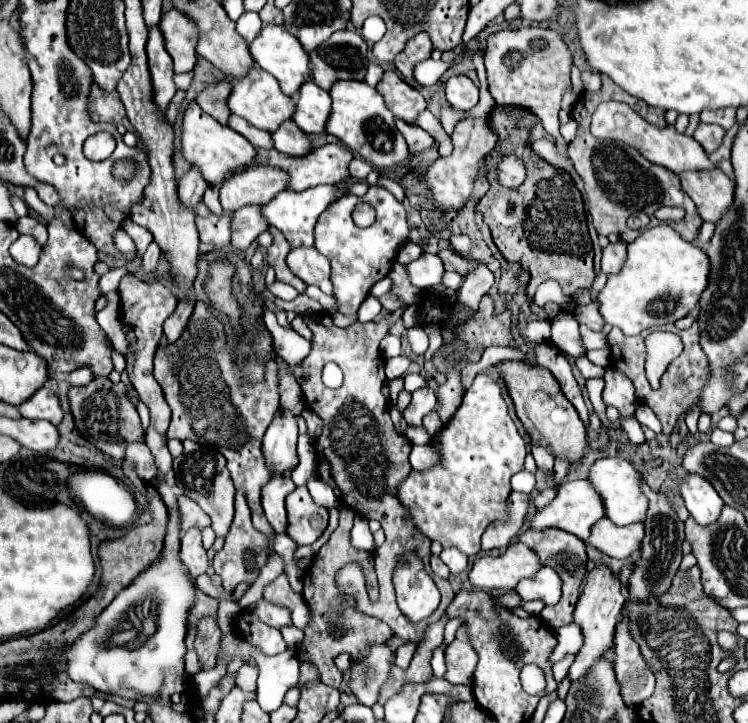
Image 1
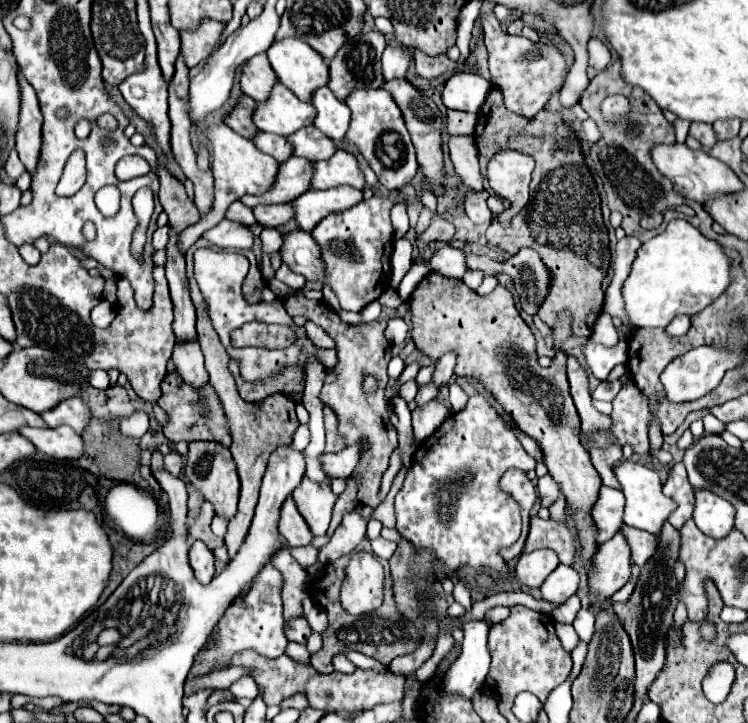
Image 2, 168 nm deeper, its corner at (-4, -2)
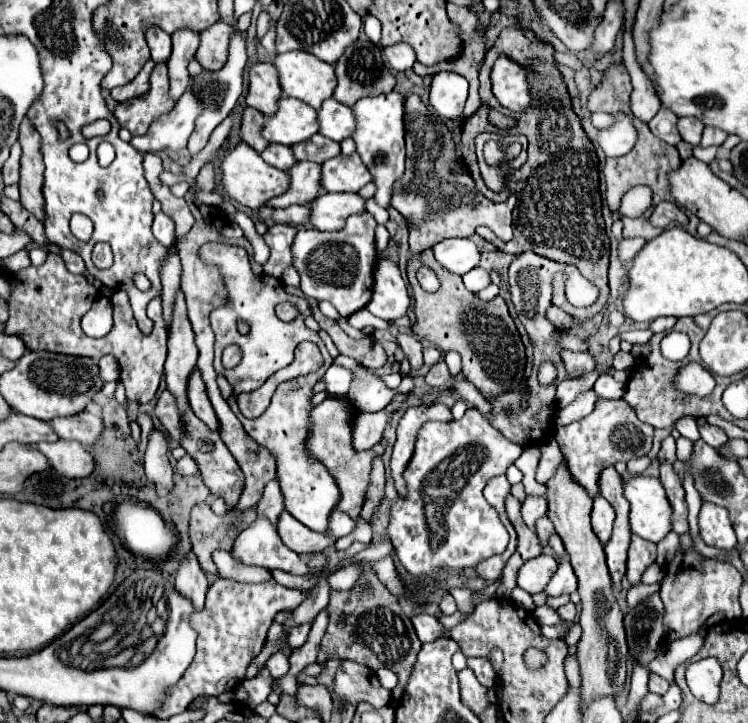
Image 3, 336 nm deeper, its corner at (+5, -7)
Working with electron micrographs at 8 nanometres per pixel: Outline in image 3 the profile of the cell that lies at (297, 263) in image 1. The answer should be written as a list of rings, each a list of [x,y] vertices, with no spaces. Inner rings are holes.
[[[271,225],[269,231],[263,235],[265,243],[271,249],[269,261],[263,265],[263,273],[279,279],[287,267],[293,267],[293,255],[291,245],[297,235],[297,229],[293,225]]]

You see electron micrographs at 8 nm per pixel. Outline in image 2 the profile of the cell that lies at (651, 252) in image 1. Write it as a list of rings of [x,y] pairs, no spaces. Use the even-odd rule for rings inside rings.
[[[672,220],[666,230],[644,242],[624,282],[626,314],[638,328],[664,328],[676,314],[694,316],[710,306],[730,286],[732,260],[724,248],[702,236],[688,220]]]

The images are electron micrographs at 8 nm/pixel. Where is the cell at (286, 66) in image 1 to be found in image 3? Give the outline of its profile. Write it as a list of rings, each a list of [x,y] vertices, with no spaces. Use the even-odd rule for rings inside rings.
[[[287,51],[273,59],[279,73],[281,91],[287,97],[295,97],[313,109],[319,109],[323,99],[333,95],[335,71],[333,65],[315,59],[305,51]]]

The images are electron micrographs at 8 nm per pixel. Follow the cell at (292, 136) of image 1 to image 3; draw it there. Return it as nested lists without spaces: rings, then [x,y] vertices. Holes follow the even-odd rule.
[[[315,133],[311,139],[301,141],[291,145],[295,159],[299,161],[313,161],[313,163],[323,163],[335,155],[339,155],[339,143]]]

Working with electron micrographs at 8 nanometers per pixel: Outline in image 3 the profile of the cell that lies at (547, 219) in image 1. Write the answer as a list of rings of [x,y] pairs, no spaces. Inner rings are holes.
[[[519,27],[503,29],[501,35],[497,37],[497,41],[493,43],[493,47],[485,55],[485,63],[479,71],[479,81],[481,81],[479,95],[481,95],[483,105],[469,119],[465,119],[459,151],[461,151],[463,161],[467,163],[467,168],[477,189],[487,199],[495,203],[506,201],[513,190],[519,197],[519,205],[517,205],[517,215],[515,215],[515,223],[513,223],[515,235],[509,243],[503,243],[501,239],[497,239],[487,227],[479,227],[477,235],[483,237],[485,241],[493,243],[503,253],[519,255],[521,251],[533,251],[551,261],[575,265],[579,269],[579,273],[583,273],[585,279],[589,279],[593,285],[599,287],[599,297],[587,309],[573,309],[571,305],[561,307],[561,309],[583,322],[589,321],[593,315],[597,315],[605,307],[605,303],[609,299],[609,285],[607,285],[609,237],[605,235],[605,223],[601,217],[597,155],[579,123],[579,117],[571,109],[571,99],[567,95],[567,87],[565,87],[561,73],[557,71],[557,65],[553,59],[553,47],[547,43],[535,45],[535,43],[527,41]],[[497,55],[509,55],[509,57],[517,59],[519,63],[523,63],[523,67],[529,69],[527,75],[529,75],[531,99],[533,99],[531,111],[527,115],[517,117],[513,127],[503,129],[503,133],[519,133],[529,139],[529,149],[527,149],[529,157],[523,163],[523,167],[512,173],[510,182],[500,194],[485,186],[475,152],[475,137],[479,133],[501,133],[499,127],[489,123],[489,111],[491,109],[501,111],[501,107],[491,91],[491,81],[489,81],[489,73],[491,73],[491,67],[493,67],[493,61],[497,59]]]

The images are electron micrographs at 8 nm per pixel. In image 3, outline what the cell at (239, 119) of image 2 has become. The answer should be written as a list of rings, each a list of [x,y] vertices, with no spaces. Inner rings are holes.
[[[245,107],[243,121],[241,121],[241,133],[239,135],[241,135],[241,141],[251,145],[257,153],[261,153],[267,147],[267,141],[263,143],[263,137],[261,137],[261,131],[259,131],[259,127],[263,127],[263,119],[265,117],[257,109]]]

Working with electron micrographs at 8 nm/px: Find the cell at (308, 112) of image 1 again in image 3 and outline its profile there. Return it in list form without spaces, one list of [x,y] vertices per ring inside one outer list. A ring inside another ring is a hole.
[[[325,99],[321,109],[317,111],[319,133],[333,141],[343,141],[355,129],[355,117],[351,107],[341,105],[335,99]]]

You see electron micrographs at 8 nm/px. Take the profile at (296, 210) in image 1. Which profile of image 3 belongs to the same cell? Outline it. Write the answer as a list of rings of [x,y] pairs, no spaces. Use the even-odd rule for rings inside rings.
[[[323,193],[309,205],[309,225],[319,231],[339,231],[349,215],[365,211],[365,199],[357,193]]]

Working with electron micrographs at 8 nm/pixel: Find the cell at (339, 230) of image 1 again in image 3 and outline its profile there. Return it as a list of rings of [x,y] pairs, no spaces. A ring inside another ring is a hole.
[[[361,213],[351,215],[341,231],[301,229],[293,243],[293,265],[301,275],[301,291],[307,297],[329,301],[343,317],[363,309],[373,297],[373,275],[377,261],[375,227],[377,221],[373,215]]]

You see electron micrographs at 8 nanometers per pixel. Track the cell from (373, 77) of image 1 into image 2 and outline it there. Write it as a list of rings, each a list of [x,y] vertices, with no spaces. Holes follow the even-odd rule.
[[[386,46],[384,56],[382,56],[384,78],[386,80],[404,78],[410,62],[412,62],[412,50],[402,48],[402,46]]]

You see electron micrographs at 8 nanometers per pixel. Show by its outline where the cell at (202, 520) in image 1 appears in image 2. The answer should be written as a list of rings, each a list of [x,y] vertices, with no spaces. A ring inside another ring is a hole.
[[[204,502],[204,506],[202,506],[198,518],[196,518],[196,522],[194,522],[192,528],[190,528],[190,534],[192,534],[194,538],[202,540],[210,550],[214,550],[216,546],[222,546],[222,542],[224,542],[222,538],[218,538],[218,536],[212,534],[212,530],[210,530],[212,518],[214,518],[214,506],[212,506],[210,502]]]

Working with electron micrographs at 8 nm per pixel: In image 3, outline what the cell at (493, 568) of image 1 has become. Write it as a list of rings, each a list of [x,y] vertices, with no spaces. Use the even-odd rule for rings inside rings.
[[[543,553],[523,563],[523,567],[517,573],[517,585],[531,595],[541,593],[555,571],[557,571],[555,557]]]

